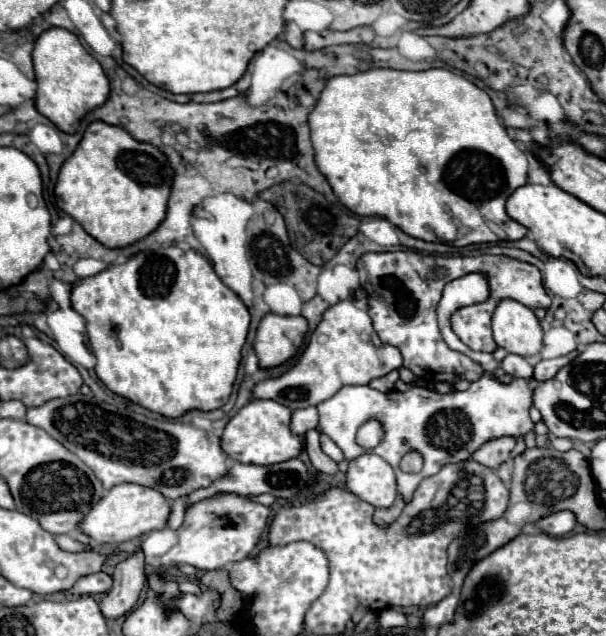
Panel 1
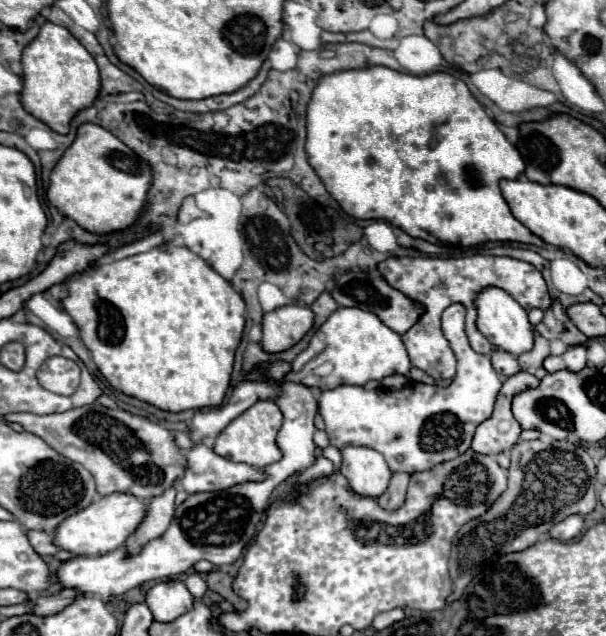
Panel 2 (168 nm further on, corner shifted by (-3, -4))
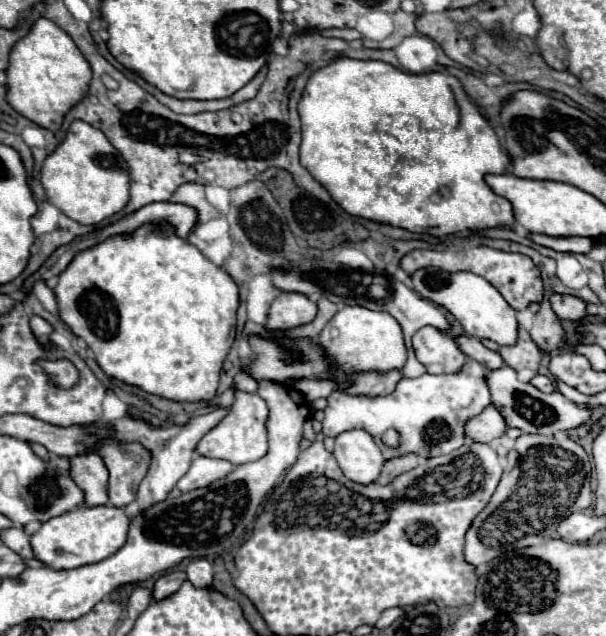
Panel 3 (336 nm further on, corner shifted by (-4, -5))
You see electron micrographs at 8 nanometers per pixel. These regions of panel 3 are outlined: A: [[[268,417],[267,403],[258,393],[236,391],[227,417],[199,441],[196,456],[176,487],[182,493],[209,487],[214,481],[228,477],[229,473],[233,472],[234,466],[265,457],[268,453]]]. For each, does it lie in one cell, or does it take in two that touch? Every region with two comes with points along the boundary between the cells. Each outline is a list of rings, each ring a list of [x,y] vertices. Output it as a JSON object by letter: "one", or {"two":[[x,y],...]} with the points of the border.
{"A":{"two":[[196,454],[228,460],[234,465]]}}

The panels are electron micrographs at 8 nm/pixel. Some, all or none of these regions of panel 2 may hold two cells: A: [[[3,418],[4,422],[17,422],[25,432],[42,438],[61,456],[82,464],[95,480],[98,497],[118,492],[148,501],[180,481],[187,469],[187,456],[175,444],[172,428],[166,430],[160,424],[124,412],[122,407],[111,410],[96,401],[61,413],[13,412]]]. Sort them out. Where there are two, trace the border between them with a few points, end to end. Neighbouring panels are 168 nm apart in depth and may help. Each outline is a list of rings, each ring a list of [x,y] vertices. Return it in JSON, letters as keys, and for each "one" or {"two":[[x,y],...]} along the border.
{"A":"one"}

